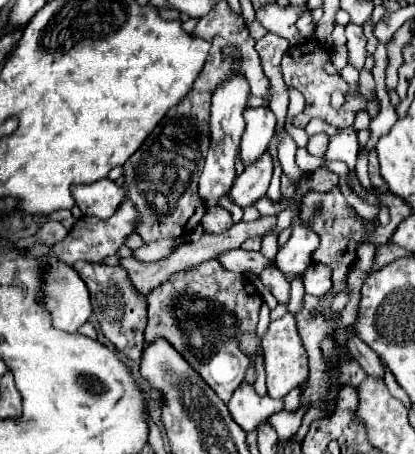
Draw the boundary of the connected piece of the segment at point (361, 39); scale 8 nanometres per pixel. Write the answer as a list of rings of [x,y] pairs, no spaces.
[[[348,22],[346,24],[346,38],[348,38],[348,62],[354,64],[358,70],[364,68],[366,36],[362,32],[362,26],[356,26],[356,24]]]

